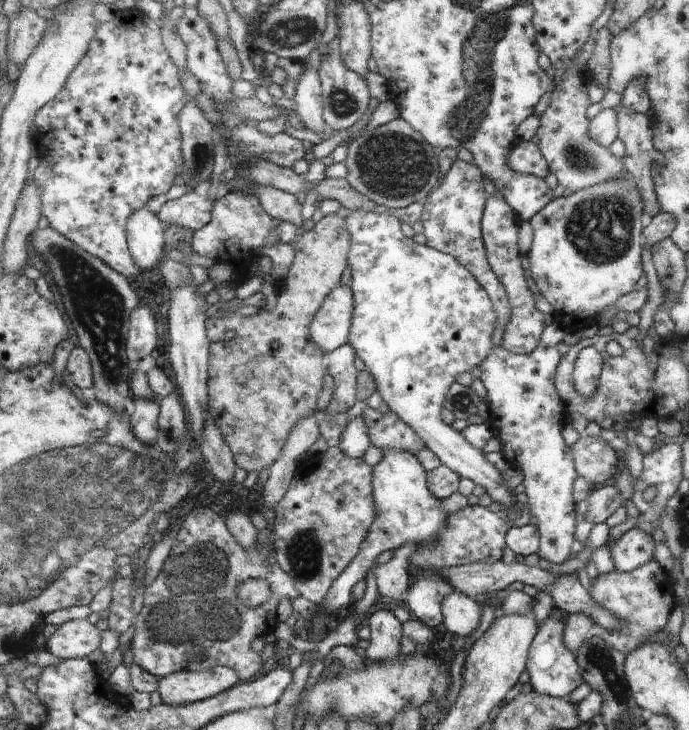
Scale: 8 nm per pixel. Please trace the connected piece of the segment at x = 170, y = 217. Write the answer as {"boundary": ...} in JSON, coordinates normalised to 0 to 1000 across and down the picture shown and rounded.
{"boundary":[[[277,258],[258,273],[242,275],[229,293],[239,311],[251,307],[286,318],[309,299],[312,277],[315,271],[305,274],[298,263]]]}

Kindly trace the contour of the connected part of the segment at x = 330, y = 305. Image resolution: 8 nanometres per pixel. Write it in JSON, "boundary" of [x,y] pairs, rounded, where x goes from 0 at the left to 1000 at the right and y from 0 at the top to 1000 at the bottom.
{"boundary":[[[508,386],[495,389],[469,414],[451,441],[451,463],[476,485],[507,470],[515,410]]]}

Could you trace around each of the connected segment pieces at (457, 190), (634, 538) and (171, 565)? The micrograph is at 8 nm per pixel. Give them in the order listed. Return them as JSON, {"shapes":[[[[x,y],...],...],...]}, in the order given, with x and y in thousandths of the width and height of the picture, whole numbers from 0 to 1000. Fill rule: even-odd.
{"shapes":[[[[662,218],[643,241],[643,248],[614,279],[615,286],[608,303],[615,310],[614,322],[620,329],[618,336],[665,353],[672,364],[676,364],[684,375],[688,375],[689,381],[700,388],[707,403],[711,403],[713,411],[717,414],[718,427],[724,430],[717,466],[718,471],[727,473],[730,458],[733,458],[736,444],[742,438],[745,418],[734,392],[724,384],[723,375],[718,375],[707,353],[700,301],[710,267],[704,263],[701,242],[701,234],[692,226]]],[[[923,721],[911,725],[884,752],[893,781],[916,784],[948,766],[949,740]]],[[[283,696],[267,711],[255,732],[254,748],[239,768],[239,775],[225,800],[210,807],[206,836],[194,855],[192,896],[194,907],[226,927],[239,929],[251,921],[274,918],[293,921],[315,912],[335,914],[345,921],[350,934],[367,932],[379,921],[382,907],[377,893],[370,893],[364,879],[373,871],[386,873],[402,864],[402,830],[408,822],[434,819],[434,808],[425,792],[405,775],[399,756],[399,726],[388,716],[379,736],[364,748],[353,751],[344,737],[332,729],[328,708],[318,707],[306,696]],[[358,795],[388,795],[393,800],[393,822],[376,833],[361,833],[350,825],[344,811],[347,800]]]]}

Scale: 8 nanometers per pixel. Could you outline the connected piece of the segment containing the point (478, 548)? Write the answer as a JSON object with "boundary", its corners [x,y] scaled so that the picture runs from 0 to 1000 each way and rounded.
{"boundary":[[[675,692],[668,700],[653,704],[649,721],[637,726],[637,741],[605,752],[594,767],[599,800],[586,827],[592,830],[599,844],[620,855],[623,860],[644,855],[643,822],[655,811],[660,811],[660,805],[643,792],[643,781],[692,770],[713,773],[727,768],[730,751],[737,749],[733,733],[740,726],[739,721],[749,718],[740,707],[727,710],[724,704],[697,692]]]}

